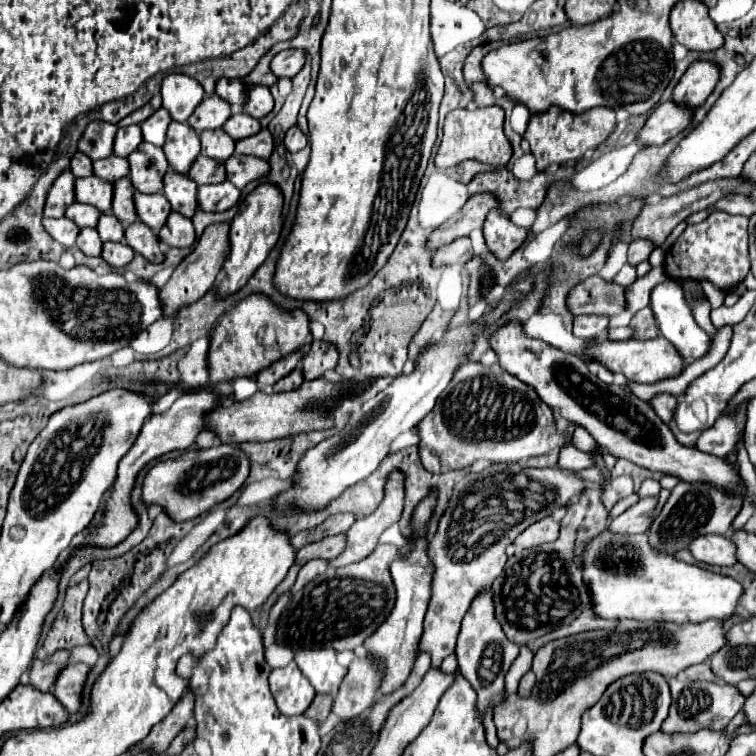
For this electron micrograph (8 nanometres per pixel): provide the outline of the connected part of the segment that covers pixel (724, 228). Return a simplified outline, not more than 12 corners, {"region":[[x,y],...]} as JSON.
{"region":[[714,211],[666,251],[670,279],[732,291],[750,271],[748,217]]}

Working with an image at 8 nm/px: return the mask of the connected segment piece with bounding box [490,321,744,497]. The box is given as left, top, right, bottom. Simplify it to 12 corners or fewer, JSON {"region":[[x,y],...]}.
{"region":[[518,321],[490,345],[602,449],[688,483],[744,497],[726,459],[680,445],[628,385],[526,337]]}

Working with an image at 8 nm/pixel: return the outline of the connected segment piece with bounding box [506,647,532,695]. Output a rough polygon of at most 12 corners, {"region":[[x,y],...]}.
{"region":[[522,647],[506,675],[506,693],[518,689],[522,675],[530,669],[532,653]]}

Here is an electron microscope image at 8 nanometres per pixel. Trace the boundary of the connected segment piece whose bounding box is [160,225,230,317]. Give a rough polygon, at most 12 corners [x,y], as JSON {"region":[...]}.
{"region":[[210,225],[160,289],[164,317],[214,287],[228,225]]}

